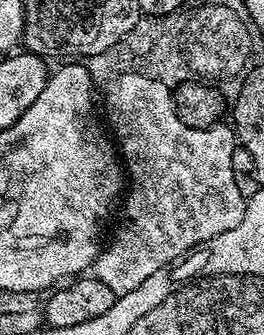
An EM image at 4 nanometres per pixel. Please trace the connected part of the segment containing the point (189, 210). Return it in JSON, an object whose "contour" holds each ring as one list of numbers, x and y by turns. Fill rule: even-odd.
{"contour":[[132,69,129,75,118,76,109,85,108,96,104,99,104,111,108,114,107,126,110,131,112,126,111,134,126,168,128,184,122,199,124,212,120,215,120,224,117,225,112,240,110,235,96,257,94,277,119,297,138,289,138,285,142,285,146,277,171,267,177,259,183,259,195,247,218,237,218,233,234,229,234,225,242,221,246,201,242,193,238,193,238,185,234,185,232,158,238,140,231,126,190,129,182,125,182,121,178,121,176,116,170,88,147,79,136,69]]}

